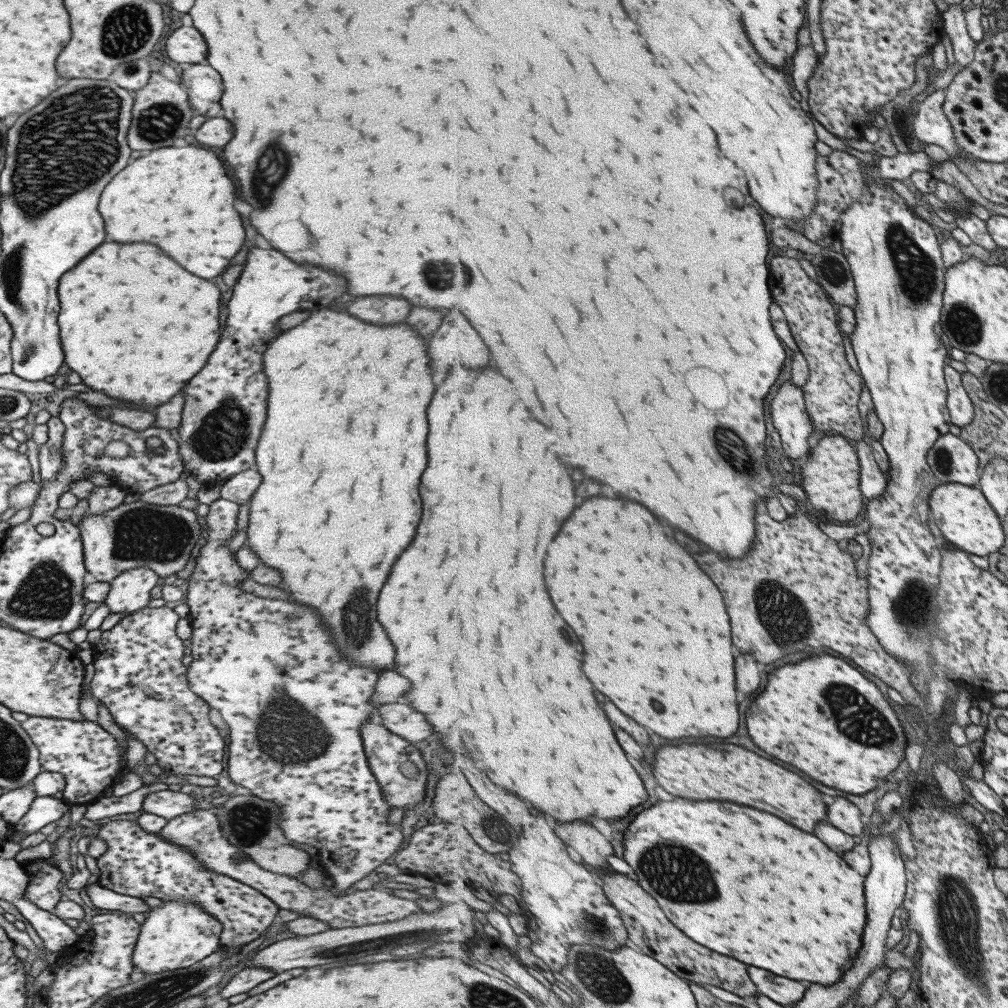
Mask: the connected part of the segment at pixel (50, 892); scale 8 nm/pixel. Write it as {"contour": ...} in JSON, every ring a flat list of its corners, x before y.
{"contour":[[33,861,20,867,29,878,27,887,20,890,21,896,41,910,53,913,57,902,64,899,58,892,58,884,64,877,61,871,46,861]]}

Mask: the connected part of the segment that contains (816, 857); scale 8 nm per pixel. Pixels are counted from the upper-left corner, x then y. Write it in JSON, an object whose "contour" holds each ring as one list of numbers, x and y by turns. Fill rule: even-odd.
{"contour":[[677,798,673,802,659,802,653,808,641,812,627,828,625,834,625,858,637,872,641,886,653,895,660,903,670,920,673,920,687,936,721,952,725,956,733,956,737,960,745,960,745,964,765,968,777,972,779,976,789,976,793,980,809,980,815,984,831,986,841,982,843,974,853,968,853,962,863,946,863,930,867,924,867,910,865,910,865,876,853,870,837,852,833,852,825,842,817,836,807,834,793,824,773,816,769,812,761,812,757,808,739,806,733,802,693,802,685,798]]}

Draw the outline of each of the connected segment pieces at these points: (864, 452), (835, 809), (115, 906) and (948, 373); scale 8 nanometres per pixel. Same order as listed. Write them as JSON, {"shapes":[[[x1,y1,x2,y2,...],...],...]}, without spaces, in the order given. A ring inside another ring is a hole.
{"shapes":[[[868,437,854,443,861,457,861,490,869,500,882,495,888,486,885,471,878,465]],[[837,798,829,806,829,822,851,836,860,837,866,825,862,810,847,798]],[[96,883,89,884,89,887,85,888,85,891,89,896,89,900,97,909,120,910,128,916,131,916,134,912,148,914,148,910,150,909,143,903,142,899,116,894,115,892,111,892,111,890,101,888]],[[948,364,945,367,945,380,948,384,948,408,952,424,967,427,976,419,975,401,964,387,963,374]]]}

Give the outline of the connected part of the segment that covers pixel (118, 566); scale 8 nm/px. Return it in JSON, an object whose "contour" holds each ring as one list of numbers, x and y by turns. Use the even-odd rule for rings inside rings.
{"contour":[[142,500,83,517,77,528,82,542,83,564,97,582,111,582,120,572,145,567,169,581,189,560,191,548,201,538,194,510,149,504]]}

